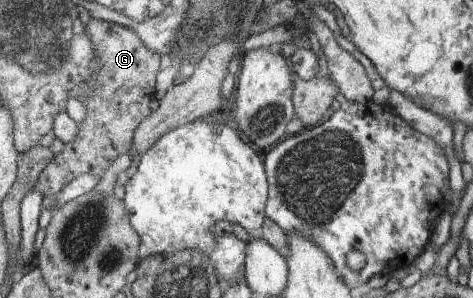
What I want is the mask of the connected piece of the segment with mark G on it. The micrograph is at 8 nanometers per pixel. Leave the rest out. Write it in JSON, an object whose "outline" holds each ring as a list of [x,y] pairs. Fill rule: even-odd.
{"outline":[[[94,18],[88,23],[88,32],[95,40],[101,62],[97,89],[84,103],[87,119],[80,126],[80,136],[39,172],[36,188],[45,194],[64,190],[68,183],[83,174],[104,176],[120,156],[130,152],[136,131],[141,130],[140,123],[152,113],[150,102],[156,94],[156,76],[167,63],[158,51],[144,44],[134,29]]]}

